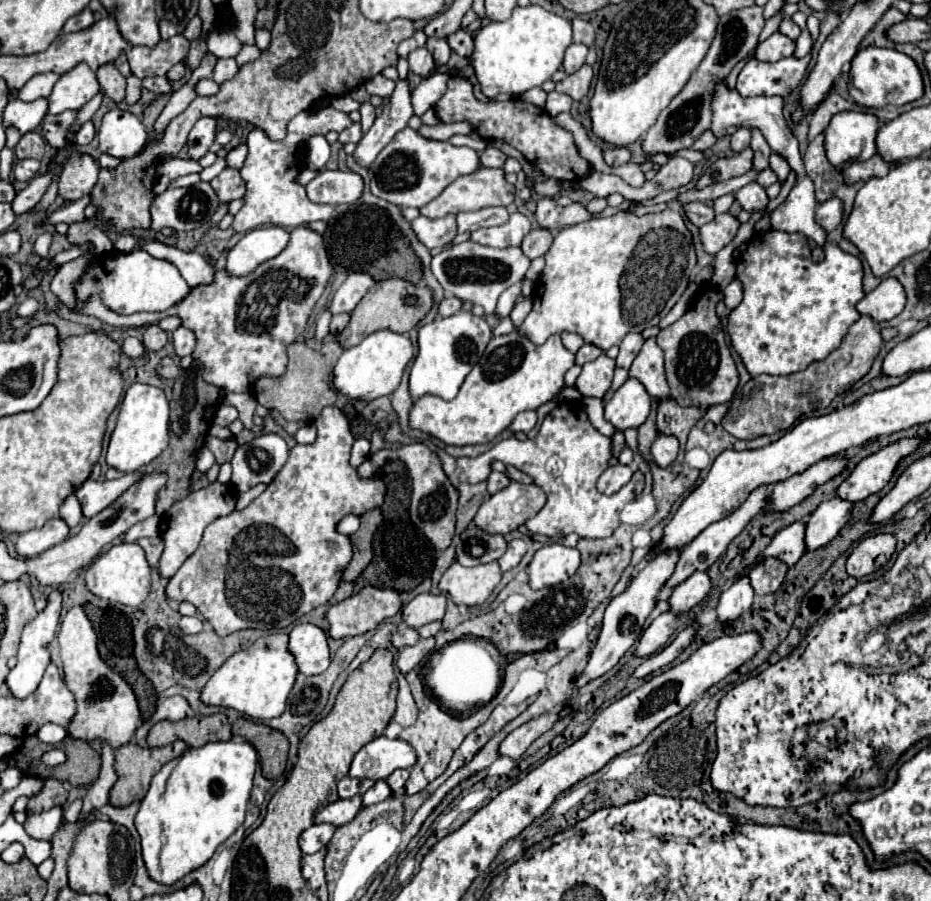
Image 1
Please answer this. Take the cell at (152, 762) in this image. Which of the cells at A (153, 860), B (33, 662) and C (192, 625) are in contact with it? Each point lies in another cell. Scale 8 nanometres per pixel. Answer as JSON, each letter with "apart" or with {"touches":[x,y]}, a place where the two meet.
{"A":{"touches":[160,769]},"B":"apart","C":"apart"}

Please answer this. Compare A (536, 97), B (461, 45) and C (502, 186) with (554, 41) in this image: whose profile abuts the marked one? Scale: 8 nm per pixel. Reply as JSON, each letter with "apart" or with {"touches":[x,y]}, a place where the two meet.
{"A":{"touches":[529,89]},"B":{"touches":[472,47]},"C":"apart"}

